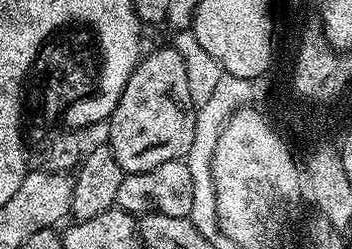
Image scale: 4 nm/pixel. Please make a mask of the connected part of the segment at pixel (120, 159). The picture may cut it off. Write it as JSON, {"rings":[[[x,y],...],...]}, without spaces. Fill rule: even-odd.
{"rings":[[[174,46],[155,48],[144,55],[133,70],[111,119],[106,125],[106,143],[113,150],[113,158],[117,158],[117,166],[121,166],[124,174],[128,172],[144,172],[153,170],[153,166],[161,166],[161,162],[182,160],[192,145],[194,122],[197,107],[189,96],[188,79],[185,74],[185,63]]]}

